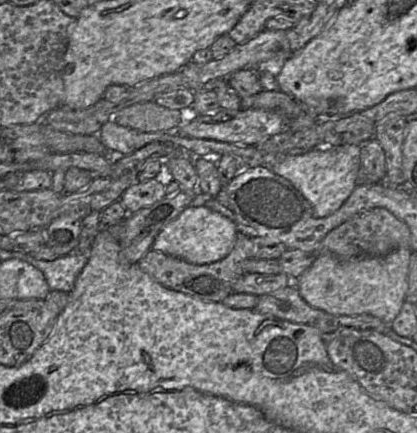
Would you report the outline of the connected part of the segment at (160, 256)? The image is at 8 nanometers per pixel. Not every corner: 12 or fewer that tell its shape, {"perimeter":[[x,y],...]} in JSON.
{"perimeter":[[251,237],[193,264],[150,249],[137,263],[162,286],[221,302],[243,275]]}

